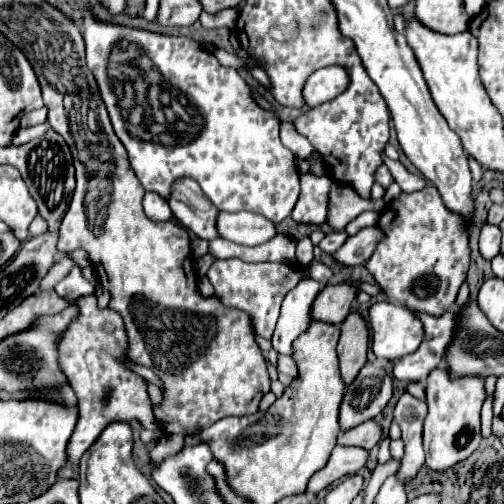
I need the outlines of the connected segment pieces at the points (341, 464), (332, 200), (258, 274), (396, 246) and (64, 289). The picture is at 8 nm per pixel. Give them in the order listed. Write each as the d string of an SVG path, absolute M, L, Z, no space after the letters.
M338 444L332 450L332 456L330 456L328 464L312 476L306 492L320 492L320 490L328 488L332 482L340 480L342 476L356 474L360 468L364 468L366 460L368 460L368 450Z
M332 184L328 198L328 220L326 224L332 230L344 230L344 226L354 220L364 210L376 210L384 206L384 200L364 200L346 184Z
M232 258L232 260L216 260L208 270L208 280L212 282L224 306L240 308L248 312L252 316L256 334L270 340L276 328L276 320L278 320L280 298L286 296L292 284L298 284L302 280L302 274L304 272L294 270L290 264L278 264L278 262L248 264L248 262Z
M426 186L420 192L402 194L398 200L392 200L382 208L378 224L384 230L384 238L366 268L378 280L390 302L430 316L448 312L456 302L458 288L470 266L468 224L444 208L436 186Z
M76 266L58 286L56 286L56 294L62 296L68 302L76 302L80 300L80 296L88 296L94 294L94 286L82 278L80 268Z

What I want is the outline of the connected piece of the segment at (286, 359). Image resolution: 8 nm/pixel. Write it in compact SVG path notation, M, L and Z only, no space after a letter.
M278 356L278 380L284 386L290 386L296 380L296 362L290 356Z

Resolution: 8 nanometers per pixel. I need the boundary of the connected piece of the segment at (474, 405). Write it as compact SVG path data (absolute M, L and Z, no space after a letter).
M436 368L428 376L426 402L428 416L424 420L424 450L426 466L430 470L442 472L466 460L480 444L480 408L484 402L484 380L482 378L458 378L450 380L446 368Z

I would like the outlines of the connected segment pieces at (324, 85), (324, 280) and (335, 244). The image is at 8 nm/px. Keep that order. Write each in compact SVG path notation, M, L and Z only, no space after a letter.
M340 66L316 70L304 84L304 100L308 106L320 106L348 88L348 72Z
M313 260L309 264L309 276L311 279L316 280L320 284L326 285L330 282L333 272L320 261Z
M330 232L330 234L324 236L324 240L322 240L318 246L320 246L324 252L334 254L334 252L346 242L346 238L348 238L346 232Z

